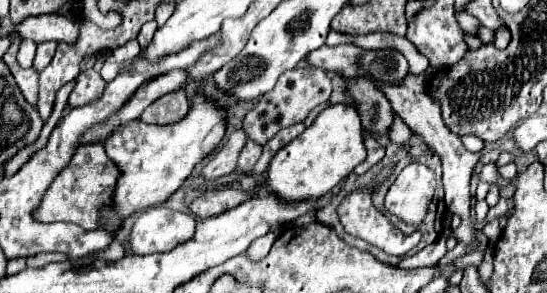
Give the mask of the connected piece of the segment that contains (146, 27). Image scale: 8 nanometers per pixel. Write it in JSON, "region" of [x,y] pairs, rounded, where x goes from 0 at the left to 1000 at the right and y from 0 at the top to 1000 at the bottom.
{"region":[[[271,72],[271,78],[260,85],[260,106],[256,106],[256,119],[252,119],[252,147],[256,147],[260,167],[267,160],[267,147],[274,147],[274,133],[282,126],[282,106],[285,106],[285,99],[289,99],[285,72]]]}

